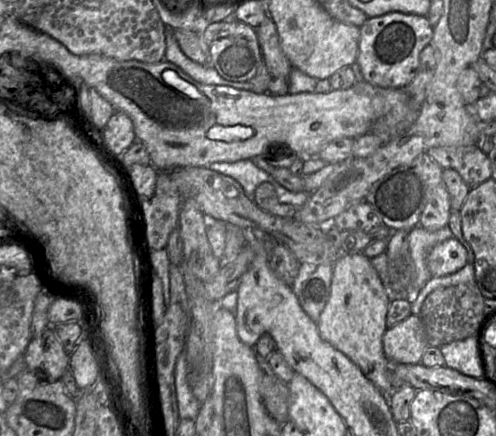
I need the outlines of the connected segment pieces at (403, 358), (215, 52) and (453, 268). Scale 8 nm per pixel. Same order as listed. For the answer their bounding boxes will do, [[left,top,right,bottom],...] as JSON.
[[382,314,429,364],[209,18,262,82],[427,237,469,277]]

